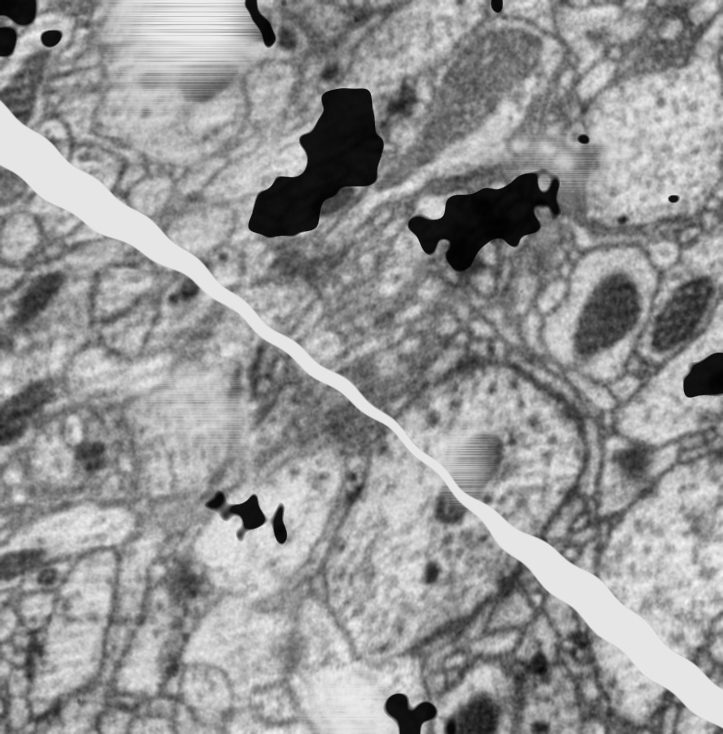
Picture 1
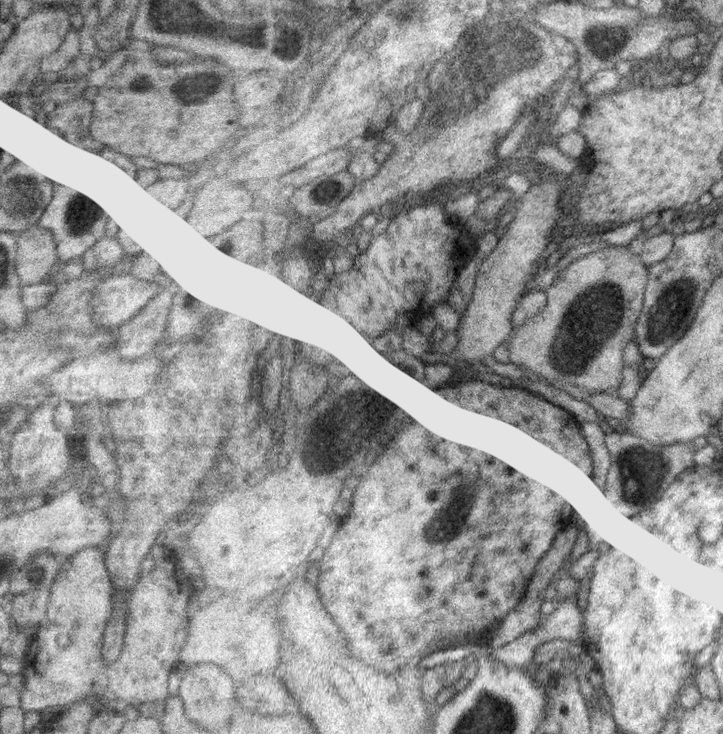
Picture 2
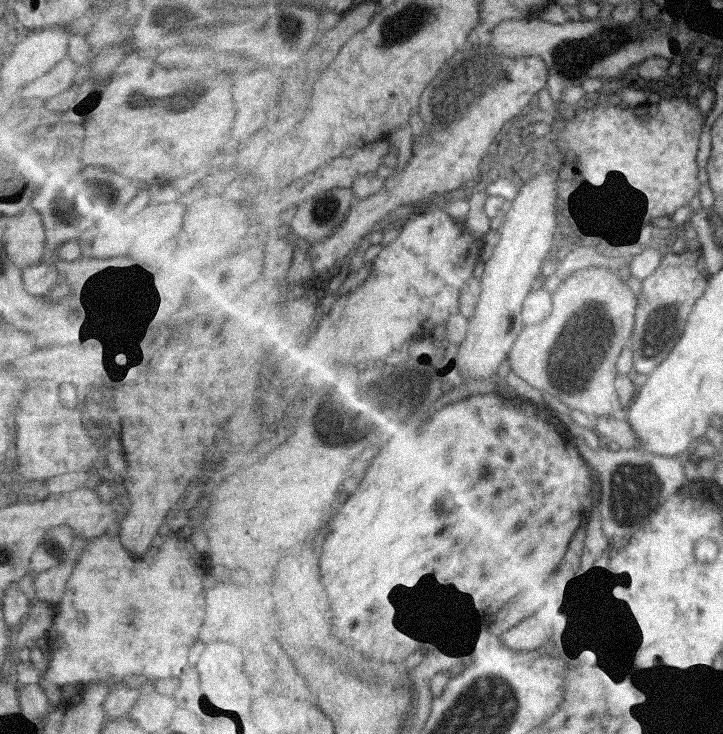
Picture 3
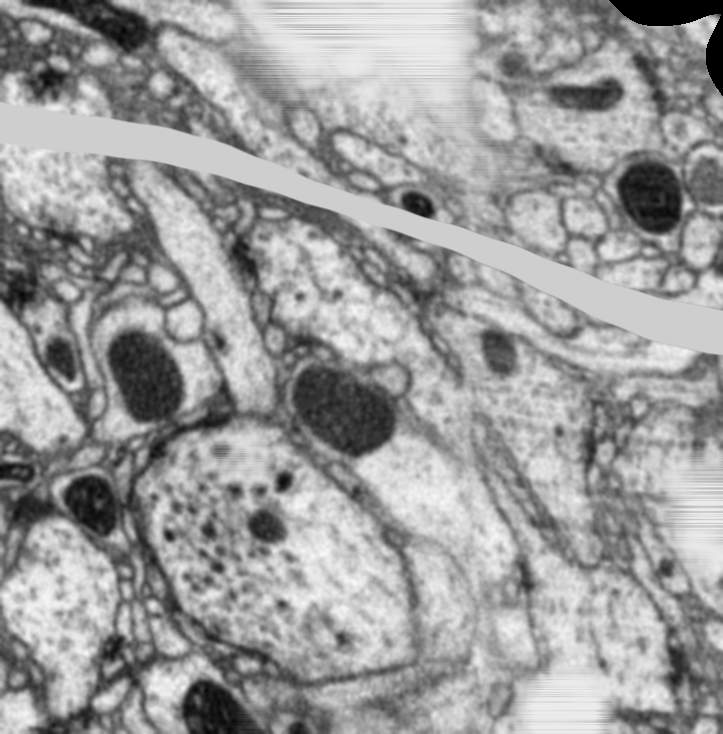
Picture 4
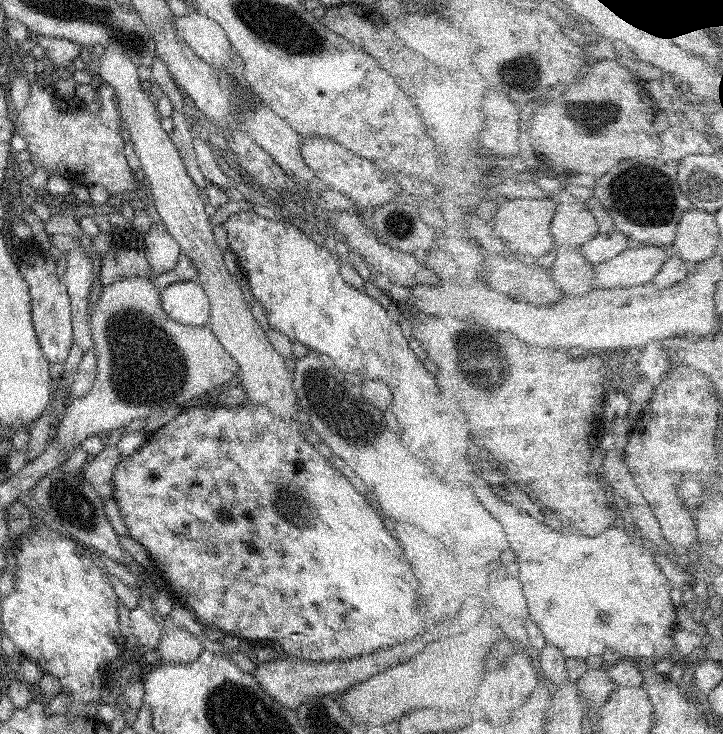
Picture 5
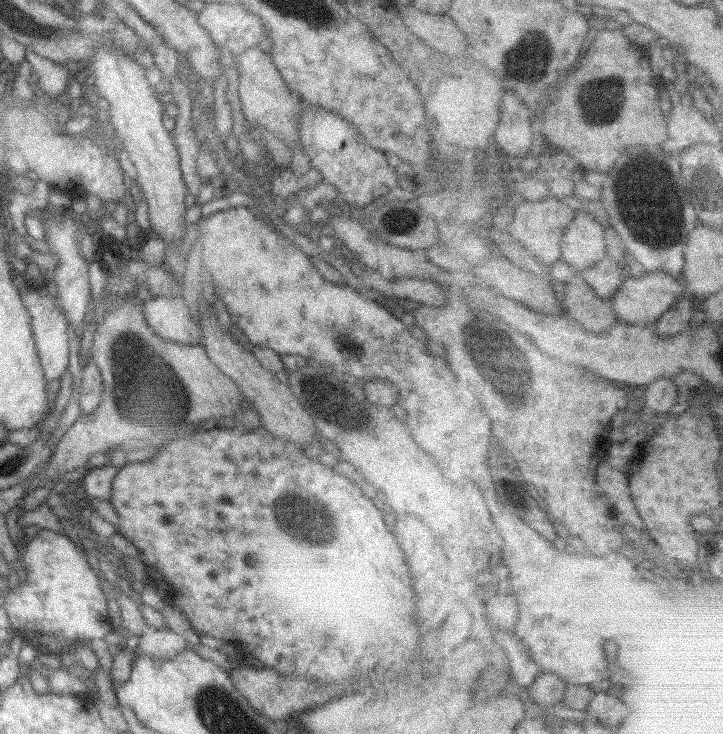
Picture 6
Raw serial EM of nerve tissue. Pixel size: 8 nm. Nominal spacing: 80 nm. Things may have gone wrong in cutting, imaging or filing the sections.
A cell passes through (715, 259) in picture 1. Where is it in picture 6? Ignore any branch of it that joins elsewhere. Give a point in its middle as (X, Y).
(48, 324)

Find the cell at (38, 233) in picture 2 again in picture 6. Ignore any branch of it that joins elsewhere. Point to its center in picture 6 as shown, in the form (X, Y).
(709, 260)

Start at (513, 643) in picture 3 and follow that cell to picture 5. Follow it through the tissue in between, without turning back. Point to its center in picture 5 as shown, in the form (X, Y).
(176, 647)

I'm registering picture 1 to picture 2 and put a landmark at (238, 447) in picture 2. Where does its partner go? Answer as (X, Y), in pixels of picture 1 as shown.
(248, 433)

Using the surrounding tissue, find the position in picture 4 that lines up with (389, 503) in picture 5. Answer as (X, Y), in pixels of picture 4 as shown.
(392, 503)

